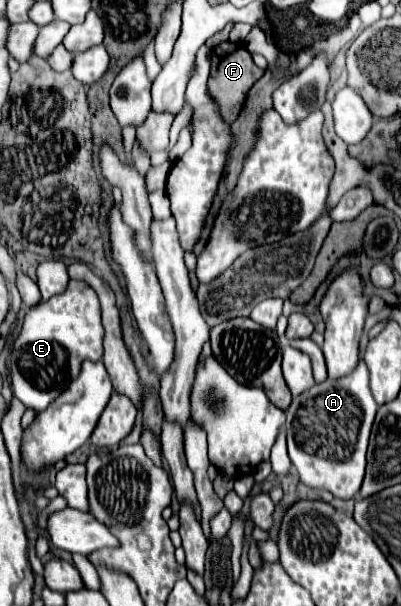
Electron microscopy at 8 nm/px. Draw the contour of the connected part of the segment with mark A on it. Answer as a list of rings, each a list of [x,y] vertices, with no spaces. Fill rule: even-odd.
[[[362,356],[348,376],[336,380],[328,378],[292,398],[292,404],[286,410],[286,438],[288,456],[300,480],[310,488],[332,492],[340,500],[354,498],[364,480],[368,436],[376,410],[378,404],[372,398],[368,368]]]

